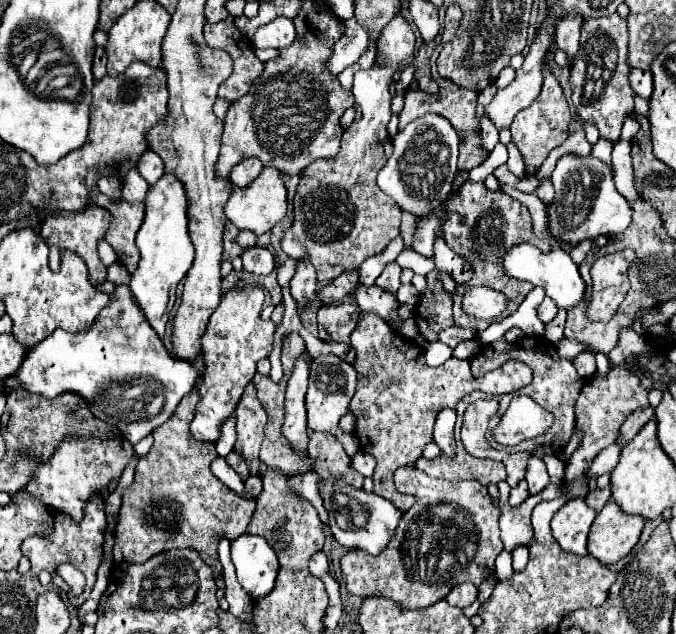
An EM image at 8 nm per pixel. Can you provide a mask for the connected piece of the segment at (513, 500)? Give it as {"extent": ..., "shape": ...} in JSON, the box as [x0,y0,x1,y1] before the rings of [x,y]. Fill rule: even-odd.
{"extent":[509,479,529,505],"shape":[[[523,479],[523,481],[519,481],[519,485],[517,485],[517,487],[513,487],[513,489],[511,489],[509,503],[511,503],[511,505],[519,505],[519,503],[523,503],[527,497],[529,497],[529,491],[527,491],[527,481]]]}

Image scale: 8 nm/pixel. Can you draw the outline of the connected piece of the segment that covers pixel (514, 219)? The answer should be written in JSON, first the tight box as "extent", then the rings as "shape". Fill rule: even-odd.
{"extent":[443,181,549,315],"shape":[[[465,181],[455,195],[447,201],[447,221],[443,225],[443,239],[449,245],[451,251],[461,255],[473,269],[473,277],[469,283],[457,283],[455,293],[451,293],[453,301],[461,305],[463,293],[475,285],[487,285],[495,291],[501,291],[509,297],[509,315],[517,311],[517,307],[523,303],[525,295],[533,289],[531,283],[513,279],[503,269],[503,255],[511,251],[511,247],[519,243],[531,243],[531,245],[549,245],[547,241],[541,241],[533,235],[531,229],[531,215],[525,205],[511,199],[503,191],[489,191],[483,183],[471,183]]]}

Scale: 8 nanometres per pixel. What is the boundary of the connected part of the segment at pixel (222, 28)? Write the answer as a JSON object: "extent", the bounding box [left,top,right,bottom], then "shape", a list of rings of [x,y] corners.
{"extent":[205,17,265,103],"shape":[[[227,17],[215,25],[205,27],[205,39],[209,45],[225,49],[233,57],[233,75],[219,89],[219,97],[235,103],[245,95],[255,79],[261,77],[265,63],[257,59],[247,37],[235,27],[233,17]]]}

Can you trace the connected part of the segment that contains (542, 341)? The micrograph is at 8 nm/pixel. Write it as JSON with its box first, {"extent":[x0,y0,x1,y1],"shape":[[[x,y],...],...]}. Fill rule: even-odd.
{"extent":[471,337,585,459],"shape":[[[523,337],[523,339],[517,341],[517,343],[505,343],[503,339],[495,341],[495,343],[483,347],[481,353],[471,359],[471,363],[473,363],[473,373],[475,373],[475,377],[481,377],[481,375],[485,375],[487,371],[493,371],[493,369],[497,369],[497,367],[501,367],[503,363],[513,361],[513,359],[515,359],[515,361],[523,361],[523,363],[527,363],[527,365],[533,369],[533,381],[531,381],[527,387],[523,387],[521,391],[515,391],[515,393],[509,393],[509,395],[501,395],[501,397],[499,397],[499,407],[501,407],[501,409],[506,408],[507,410],[509,401],[511,401],[515,395],[525,393],[525,395],[529,395],[529,397],[535,399],[535,402],[539,403],[541,407],[545,407],[547,411],[553,413],[555,425],[547,431],[547,435],[541,435],[541,437],[537,437],[537,439],[525,440],[523,443],[515,445],[515,447],[506,447],[498,444],[493,439],[493,429],[501,418],[501,414],[496,414],[491,418],[491,422],[489,422],[487,438],[491,446],[498,450],[527,451],[527,453],[531,453],[531,455],[535,455],[535,457],[539,457],[539,459],[543,459],[545,455],[557,455],[557,453],[561,453],[561,451],[567,447],[567,443],[571,441],[571,435],[573,435],[573,429],[575,429],[573,409],[575,409],[575,403],[577,403],[577,397],[579,397],[579,393],[581,393],[581,387],[583,387],[585,379],[577,375],[577,369],[573,367],[571,361],[565,361],[565,359],[561,359],[561,357],[557,355],[555,345],[553,345],[551,341],[547,341],[545,337]]]}

